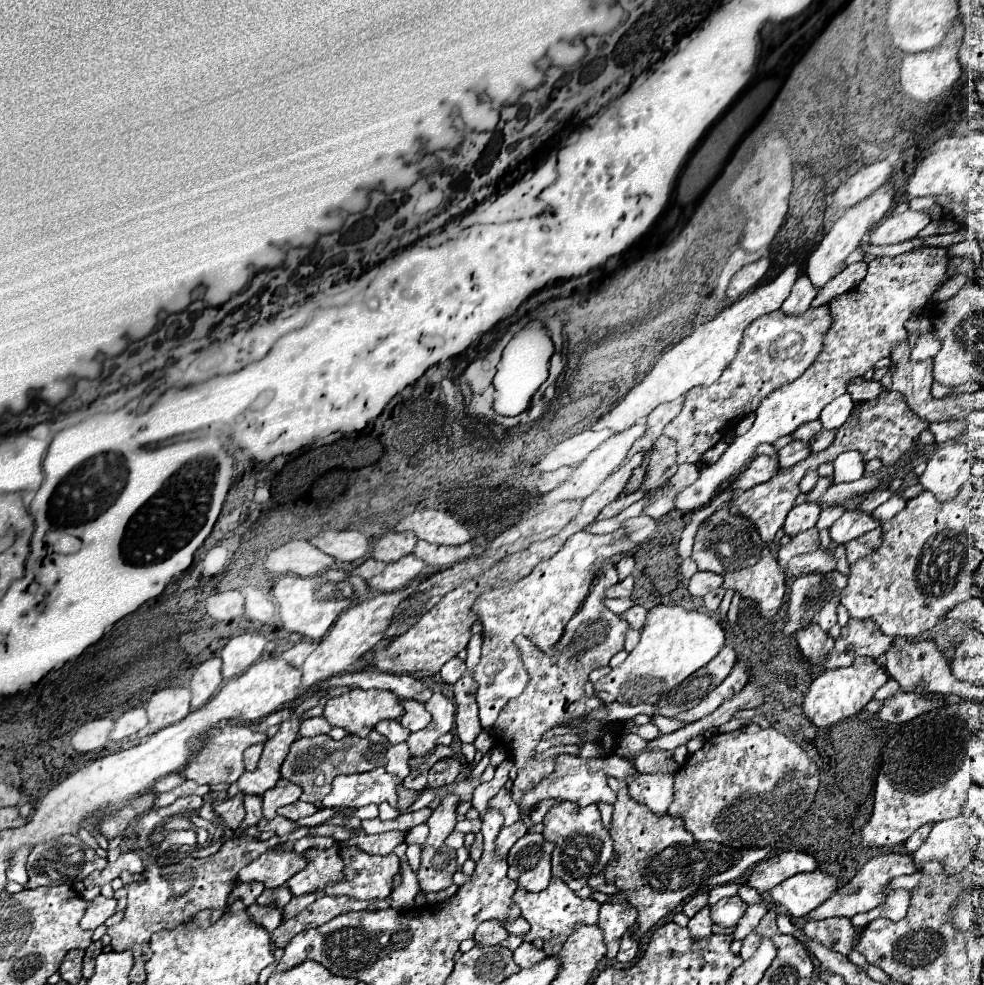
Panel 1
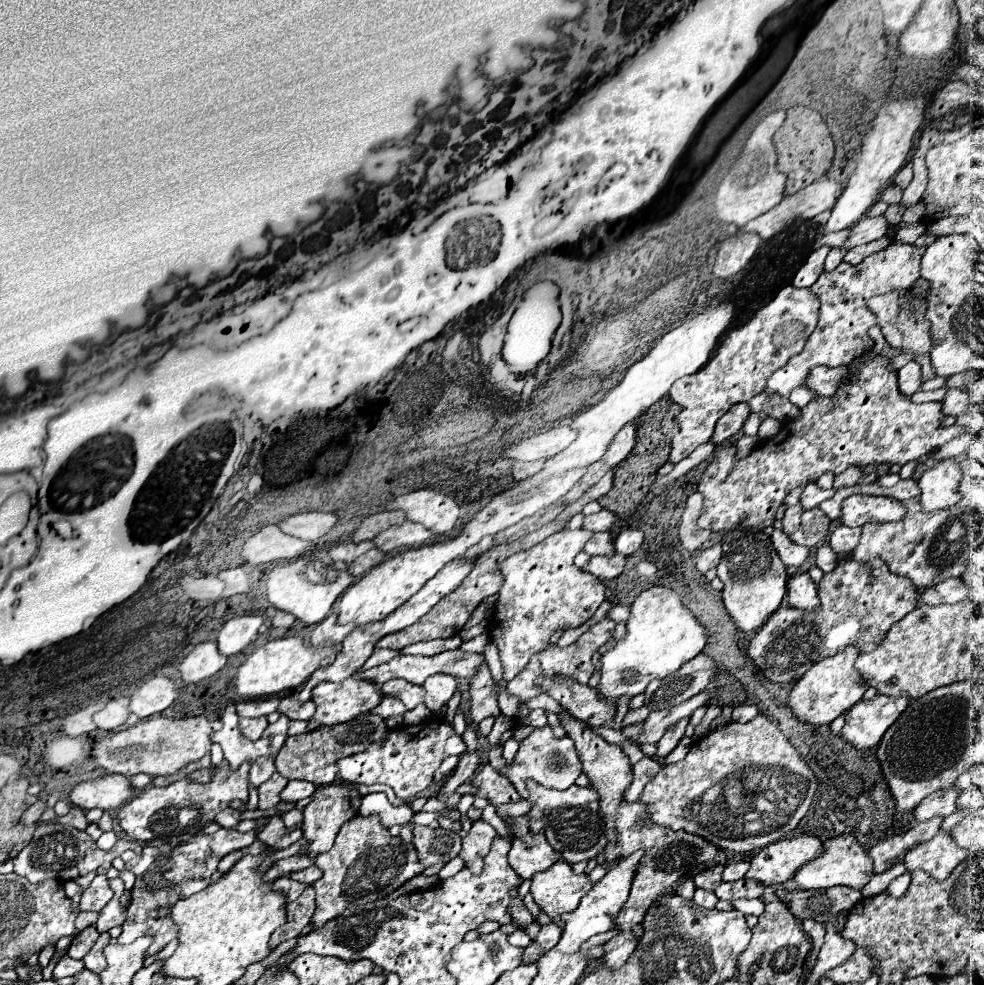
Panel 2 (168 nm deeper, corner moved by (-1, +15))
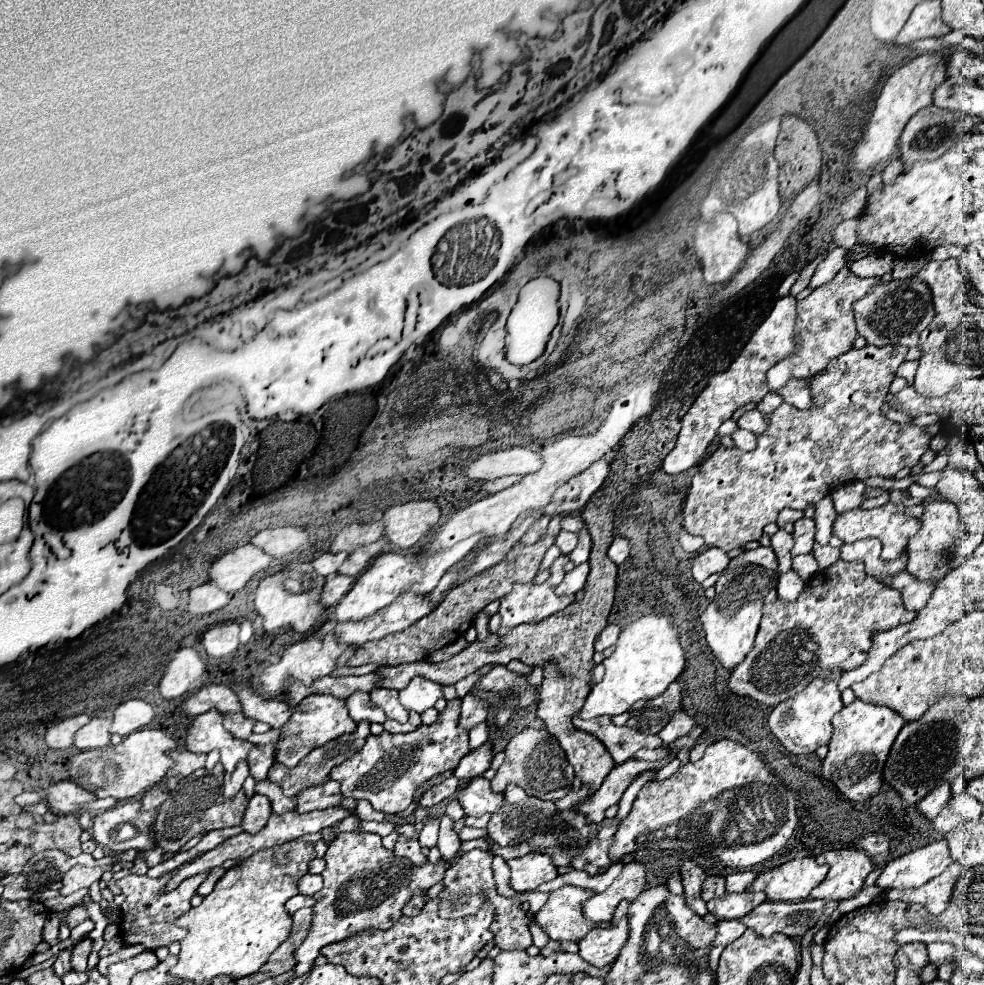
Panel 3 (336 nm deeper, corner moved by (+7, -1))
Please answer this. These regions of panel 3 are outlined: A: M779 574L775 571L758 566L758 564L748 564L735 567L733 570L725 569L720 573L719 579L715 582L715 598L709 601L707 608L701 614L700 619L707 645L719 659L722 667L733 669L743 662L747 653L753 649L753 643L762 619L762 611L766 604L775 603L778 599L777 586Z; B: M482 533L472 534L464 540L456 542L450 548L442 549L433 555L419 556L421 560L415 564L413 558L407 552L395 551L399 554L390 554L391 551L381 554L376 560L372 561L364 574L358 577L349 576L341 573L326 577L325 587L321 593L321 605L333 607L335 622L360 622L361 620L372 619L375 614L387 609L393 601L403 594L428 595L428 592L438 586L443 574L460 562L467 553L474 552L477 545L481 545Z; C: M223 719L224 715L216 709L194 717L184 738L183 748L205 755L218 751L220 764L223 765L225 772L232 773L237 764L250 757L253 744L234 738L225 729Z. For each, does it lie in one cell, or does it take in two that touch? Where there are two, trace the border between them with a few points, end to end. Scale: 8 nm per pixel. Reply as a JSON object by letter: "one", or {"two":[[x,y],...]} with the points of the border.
{"A":"one","B":{"two":[[356,577],[350,590],[333,605]]},"C":"one"}

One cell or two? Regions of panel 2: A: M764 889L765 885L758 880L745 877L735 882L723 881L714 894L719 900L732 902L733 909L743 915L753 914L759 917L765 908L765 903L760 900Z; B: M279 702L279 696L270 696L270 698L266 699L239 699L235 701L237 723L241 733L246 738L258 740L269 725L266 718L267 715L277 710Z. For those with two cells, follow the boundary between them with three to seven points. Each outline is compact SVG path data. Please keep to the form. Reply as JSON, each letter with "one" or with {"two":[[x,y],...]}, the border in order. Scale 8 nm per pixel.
{"A":{"two":[[759,899],[740,898],[732,902]]},"B":{"two":[[265,717],[258,715],[254,717],[240,716],[237,718]]}}

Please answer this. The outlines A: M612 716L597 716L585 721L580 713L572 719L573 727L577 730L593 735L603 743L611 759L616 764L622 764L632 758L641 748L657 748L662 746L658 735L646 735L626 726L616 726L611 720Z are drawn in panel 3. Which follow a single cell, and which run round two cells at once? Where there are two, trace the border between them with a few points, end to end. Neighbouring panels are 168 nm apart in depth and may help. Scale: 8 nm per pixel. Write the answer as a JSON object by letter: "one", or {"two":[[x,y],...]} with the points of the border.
{"A":"one"}

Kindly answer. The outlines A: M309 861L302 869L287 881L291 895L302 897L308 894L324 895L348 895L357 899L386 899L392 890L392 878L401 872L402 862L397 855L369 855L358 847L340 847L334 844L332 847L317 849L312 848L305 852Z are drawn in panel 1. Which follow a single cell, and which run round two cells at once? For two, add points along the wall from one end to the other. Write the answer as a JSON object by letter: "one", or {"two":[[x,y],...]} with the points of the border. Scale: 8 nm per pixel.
{"A":{"two":[[340,847],[343,878],[339,882],[330,882],[323,893]]}}

